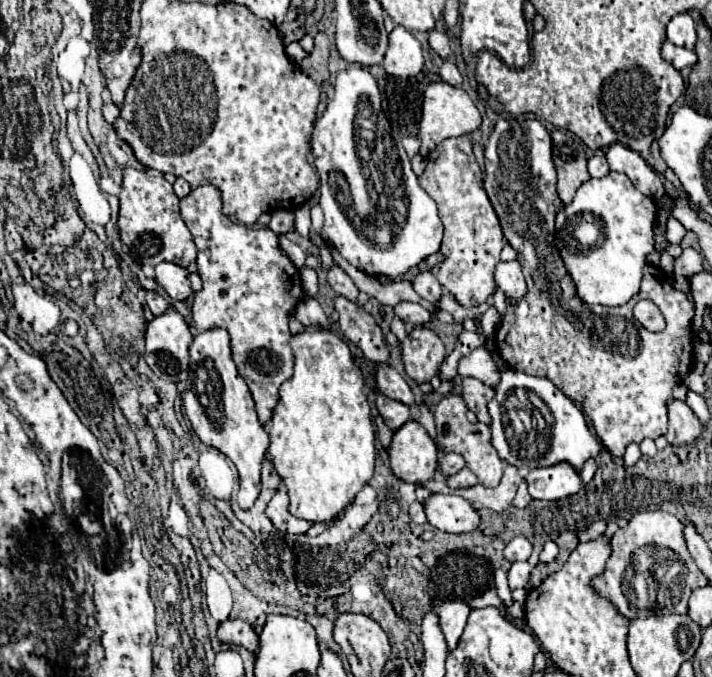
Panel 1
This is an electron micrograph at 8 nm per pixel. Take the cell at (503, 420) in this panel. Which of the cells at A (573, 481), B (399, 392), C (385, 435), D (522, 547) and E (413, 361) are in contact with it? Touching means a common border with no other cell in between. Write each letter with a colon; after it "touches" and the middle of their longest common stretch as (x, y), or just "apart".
A: touches (556, 464)
B: apart
C: apart
D: apart
E: apart

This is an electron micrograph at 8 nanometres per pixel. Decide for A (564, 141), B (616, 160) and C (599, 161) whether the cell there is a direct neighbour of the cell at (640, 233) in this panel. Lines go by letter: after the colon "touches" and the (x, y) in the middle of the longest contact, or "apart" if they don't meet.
A: touches (575, 191)
B: touches (634, 185)
C: touches (600, 177)

